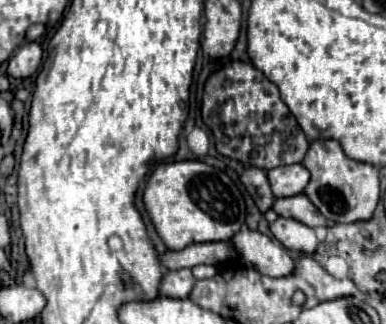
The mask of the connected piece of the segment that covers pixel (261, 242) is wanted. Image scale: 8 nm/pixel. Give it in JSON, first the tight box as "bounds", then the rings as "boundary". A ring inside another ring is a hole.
{"bounds":[232,232,294,276],"boundary":[[[238,232],[232,238],[234,248],[240,252],[240,264],[246,268],[254,268],[266,276],[288,276],[294,272],[294,258],[289,251],[276,241],[260,232]]]}

